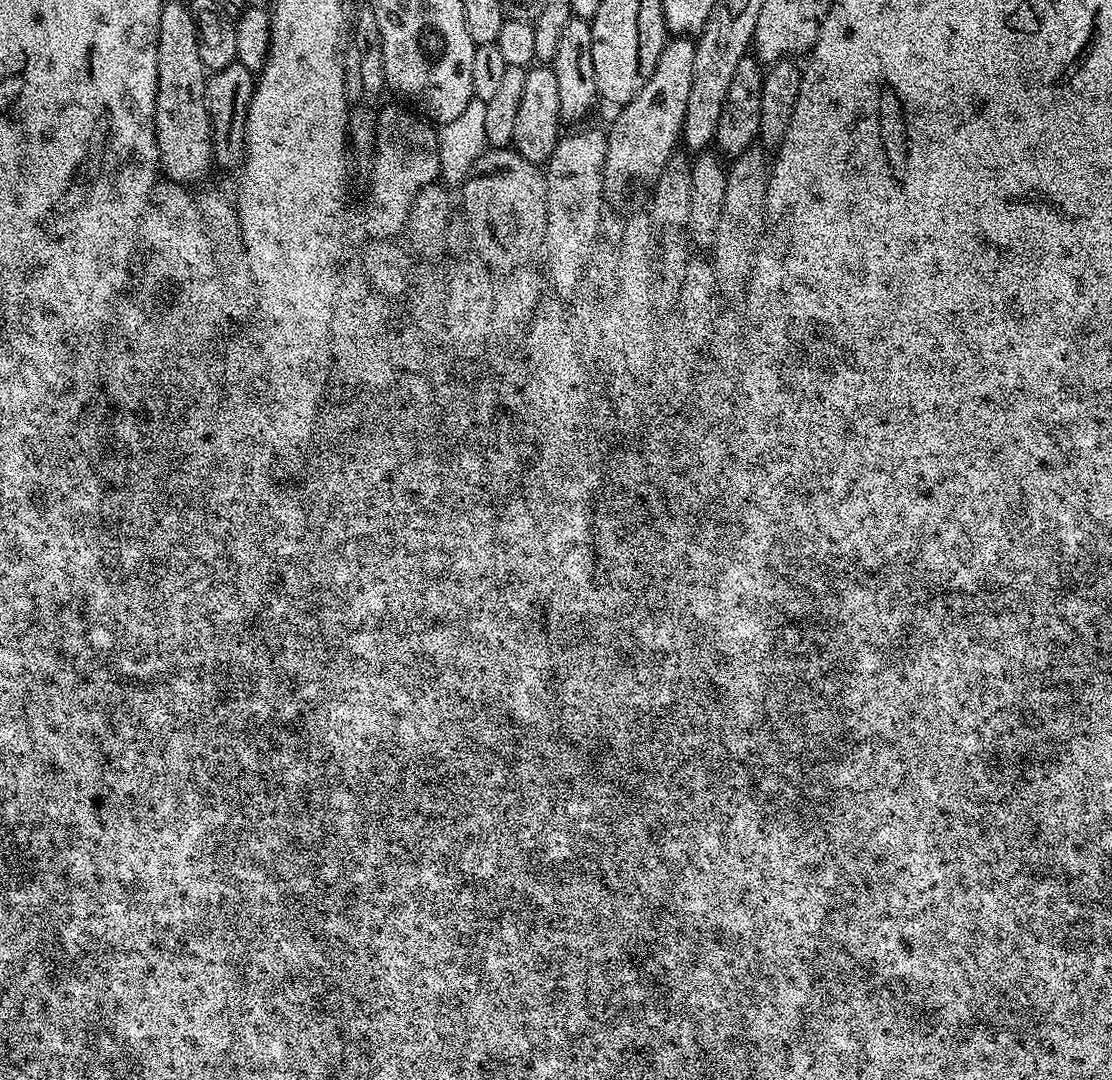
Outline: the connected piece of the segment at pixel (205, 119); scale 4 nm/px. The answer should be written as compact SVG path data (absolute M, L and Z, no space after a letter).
M165 3L160 10L160 25L158 26L158 82L156 83L156 141L160 151L160 166L163 175L176 184L193 186L199 180L208 176L208 171L213 171L212 158L212 131L210 118L206 106L206 86L208 76L202 66L202 58L198 55L198 34L194 26L192 12L187 3Z

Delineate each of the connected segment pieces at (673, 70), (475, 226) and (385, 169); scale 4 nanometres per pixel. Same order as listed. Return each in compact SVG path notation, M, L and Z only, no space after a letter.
M672 38L665 43L664 52L658 58L654 74L642 86L632 101L623 105L612 124L612 129L607 129L608 149L606 150L606 162L604 163L604 191L609 197L620 196L627 190L628 184L635 180L655 181L667 166L668 159L677 151L682 140L684 130L684 111L686 102L690 102L690 86L692 85L692 63L696 53L695 43L688 38Z
M508 148L485 151L461 185L460 191L461 211L470 226L472 252L475 259L480 260L493 274L503 274L525 267L531 261L528 259L535 252L537 255L541 251L546 230L546 182L543 171L537 165L526 162L526 158Z
M388 104L379 109L376 117L376 157L367 177L368 201L364 204L364 228L373 240L399 237L406 226L406 218L410 218L414 194L418 194L422 186L437 183L440 175L437 129L427 119L412 112Z

